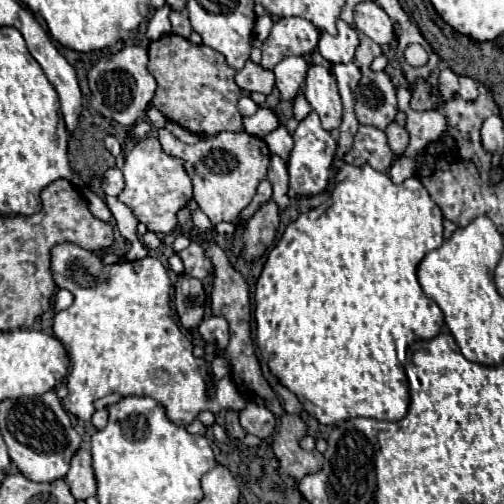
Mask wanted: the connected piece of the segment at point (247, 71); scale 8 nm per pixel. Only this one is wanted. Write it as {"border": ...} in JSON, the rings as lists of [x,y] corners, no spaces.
{"border":[[[247,61],[243,69],[237,71],[235,83],[245,91],[245,93],[263,93],[269,95],[271,89],[275,87],[275,73],[271,69],[261,67],[259,63]]]}

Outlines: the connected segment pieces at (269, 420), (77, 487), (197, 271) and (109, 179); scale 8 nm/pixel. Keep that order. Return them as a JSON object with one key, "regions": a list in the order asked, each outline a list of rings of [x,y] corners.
{"regions":[[[[249,402],[241,411],[239,421],[247,433],[257,435],[259,439],[269,437],[275,427],[275,415],[271,411],[266,411],[265,406],[253,402]]],[[[79,449],[79,453],[75,453],[75,457],[71,459],[71,469],[65,479],[69,483],[71,495],[77,501],[85,501],[85,499],[97,495],[97,481],[95,481],[95,473],[91,467],[89,451]]],[[[191,241],[191,245],[177,253],[185,265],[185,275],[195,279],[205,279],[211,273],[211,261],[203,257],[203,247]]],[[[117,167],[107,169],[107,171],[105,171],[105,177],[103,177],[101,187],[103,187],[105,195],[113,195],[113,197],[117,197],[117,195],[123,191],[123,187],[125,187],[123,173],[121,173]]]]}

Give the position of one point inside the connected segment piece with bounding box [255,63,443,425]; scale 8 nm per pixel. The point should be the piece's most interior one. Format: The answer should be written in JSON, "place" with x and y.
{"place":[338,304]}

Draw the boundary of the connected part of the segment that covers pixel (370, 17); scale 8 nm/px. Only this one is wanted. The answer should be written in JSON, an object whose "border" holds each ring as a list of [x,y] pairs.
{"border":[[[363,1],[355,5],[353,17],[355,17],[355,29],[367,35],[369,39],[373,39],[375,43],[385,45],[395,39],[395,31],[389,15],[375,1]]]}

